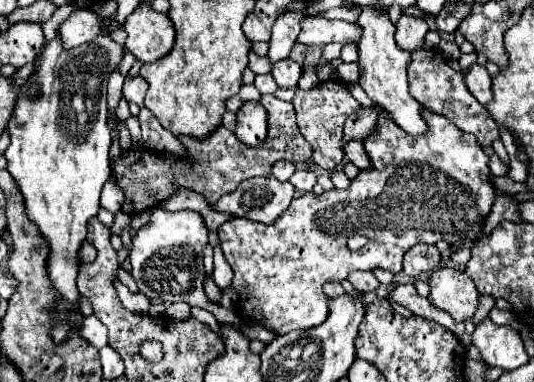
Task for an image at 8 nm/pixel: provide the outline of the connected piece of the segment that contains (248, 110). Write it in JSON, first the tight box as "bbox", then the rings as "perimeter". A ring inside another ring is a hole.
{"bbox":[235,103,267,147],"perimeter":[[[245,103],[237,111],[235,137],[249,147],[259,145],[267,137],[267,111],[263,111],[261,103]]]}

